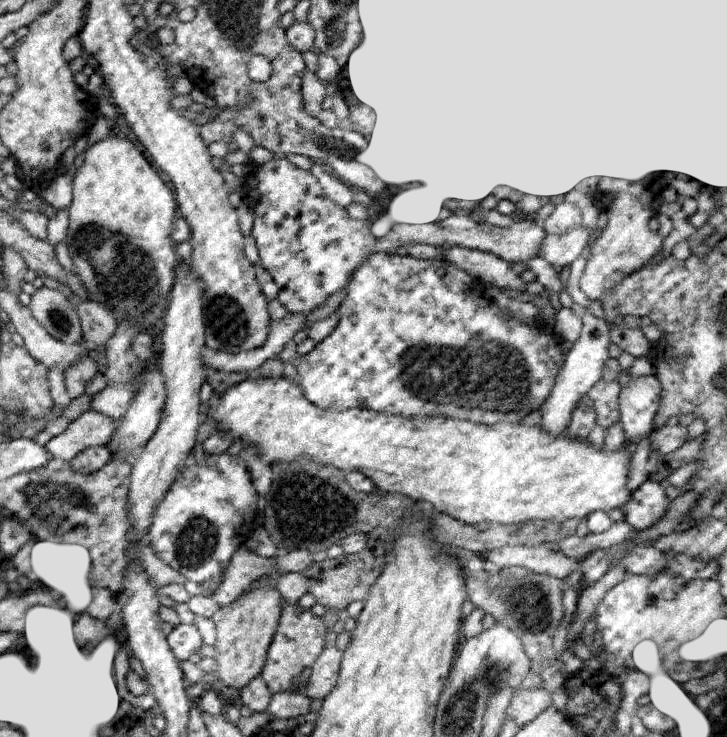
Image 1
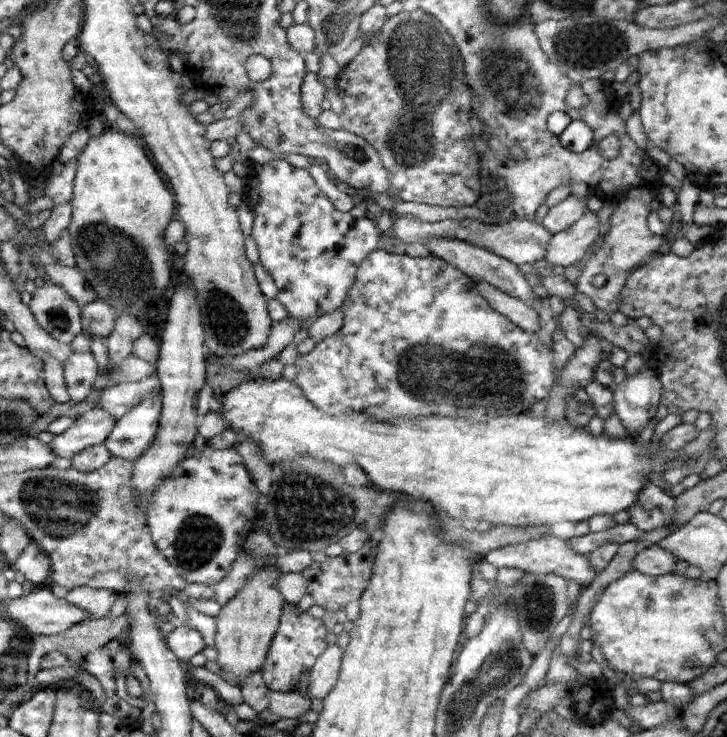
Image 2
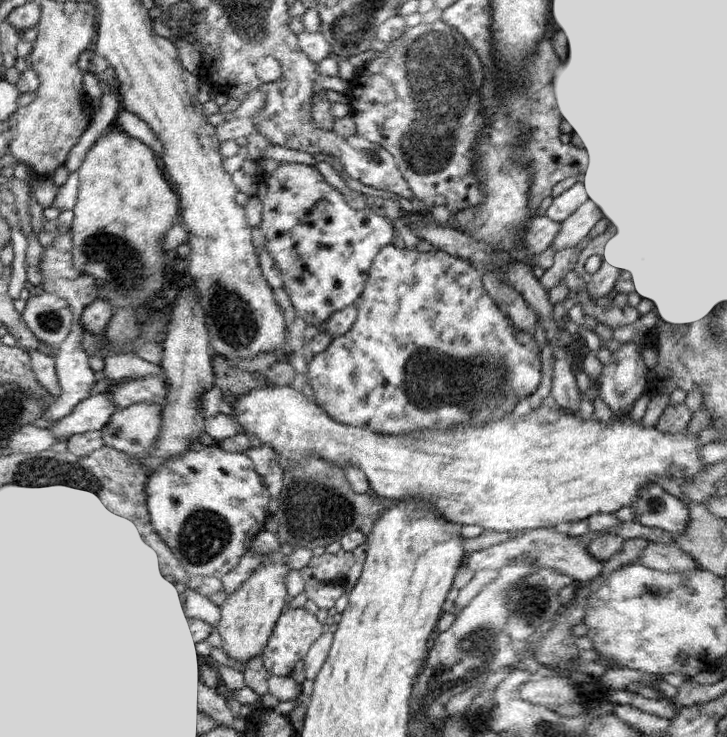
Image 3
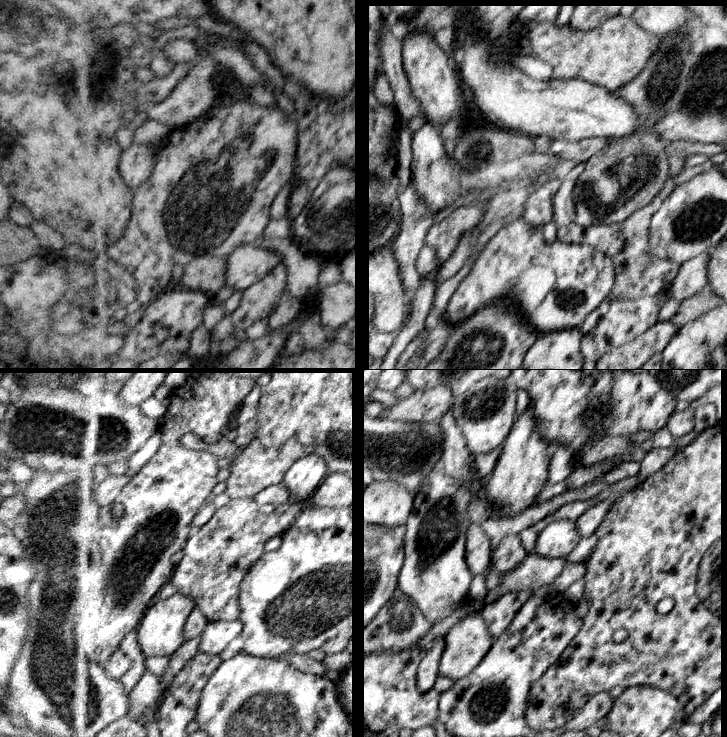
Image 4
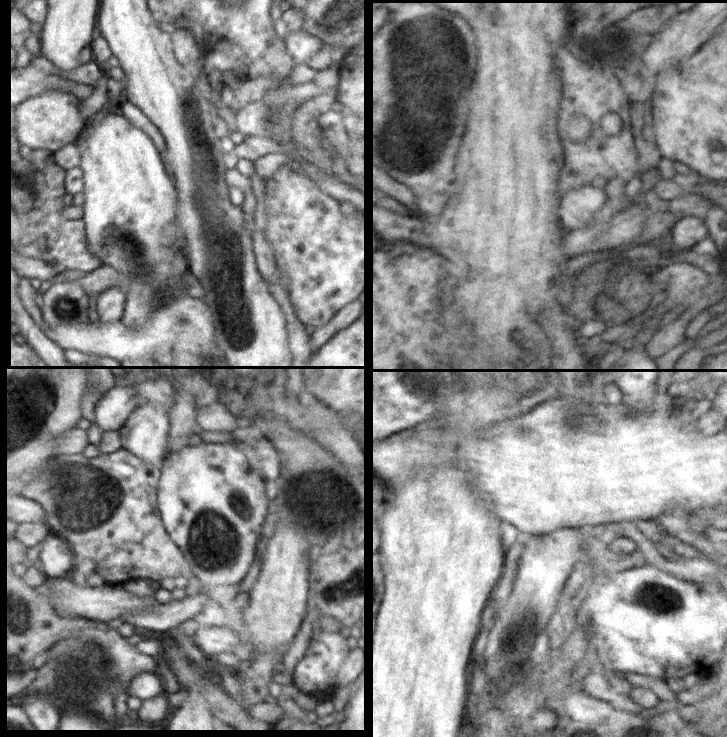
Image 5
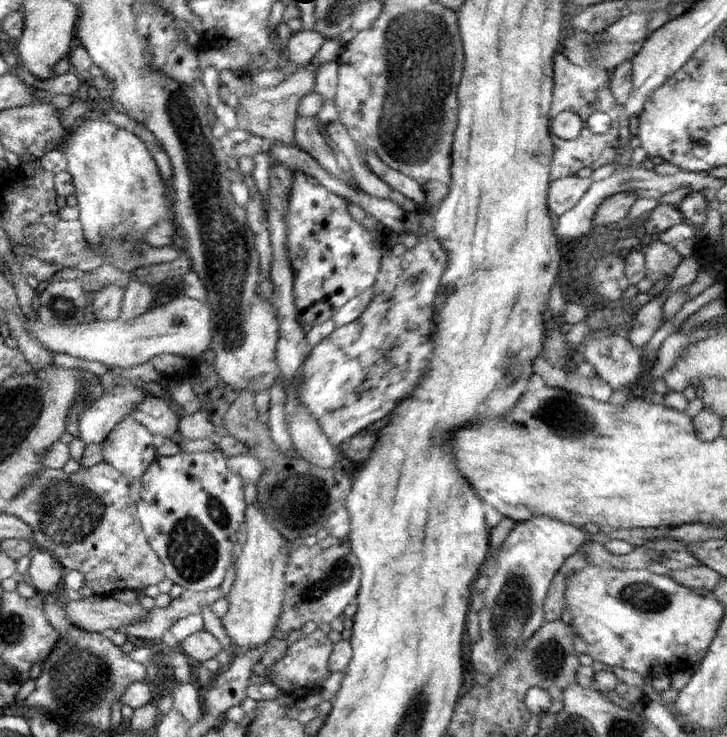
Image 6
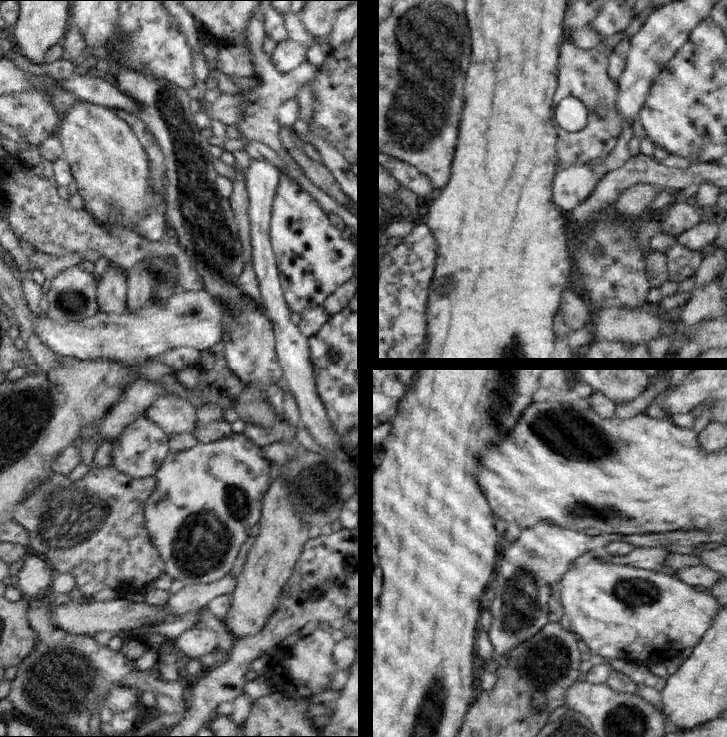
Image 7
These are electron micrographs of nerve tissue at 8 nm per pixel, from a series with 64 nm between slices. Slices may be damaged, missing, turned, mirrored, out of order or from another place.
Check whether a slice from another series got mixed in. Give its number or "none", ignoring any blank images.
4

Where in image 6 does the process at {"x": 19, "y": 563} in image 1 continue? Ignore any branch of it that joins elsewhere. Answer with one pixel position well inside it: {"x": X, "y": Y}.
{"x": 46, "y": 572}

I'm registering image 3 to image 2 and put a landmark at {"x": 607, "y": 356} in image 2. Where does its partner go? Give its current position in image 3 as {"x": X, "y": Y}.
{"x": 597, "y": 340}

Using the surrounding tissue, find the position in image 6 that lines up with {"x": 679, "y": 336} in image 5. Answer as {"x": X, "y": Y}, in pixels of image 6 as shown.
{"x": 657, "y": 321}

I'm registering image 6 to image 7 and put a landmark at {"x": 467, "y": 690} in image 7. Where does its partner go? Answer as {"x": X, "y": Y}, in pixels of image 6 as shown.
{"x": 456, "y": 682}

